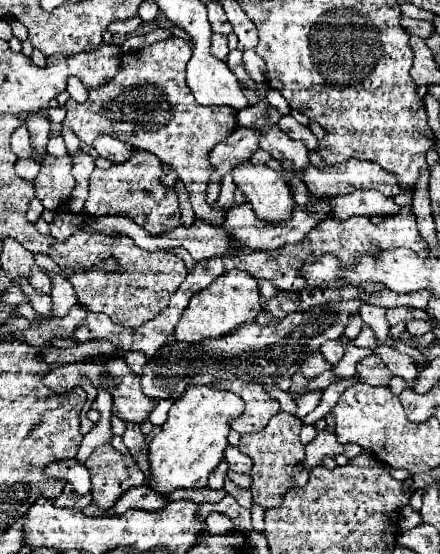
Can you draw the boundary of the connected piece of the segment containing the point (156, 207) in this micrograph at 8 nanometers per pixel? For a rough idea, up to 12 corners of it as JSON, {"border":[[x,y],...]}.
{"border":[[147,151],[97,169],[85,213],[149,233],[181,225],[177,193]]}

